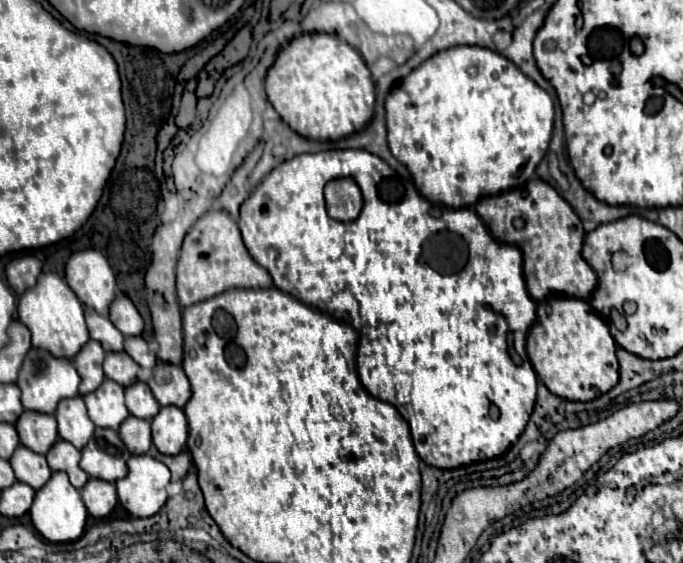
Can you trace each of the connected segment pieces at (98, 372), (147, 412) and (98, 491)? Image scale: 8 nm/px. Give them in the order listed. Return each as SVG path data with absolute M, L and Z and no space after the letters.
M88 341L80 353L74 357L74 367L82 377L80 383L80 395L88 395L96 391L102 381L104 381L104 371L102 371L102 361L104 361L104 349L98 341Z
M136 381L134 385L124 389L124 395L126 395L126 407L130 415L138 419L146 419L146 421L152 421L158 415L160 405L156 397L152 397L152 391L148 389L146 383Z
M90 479L88 485L84 485L84 489L82 489L82 499L84 499L84 505L92 517L104 519L116 507L118 493L116 493L114 483Z

